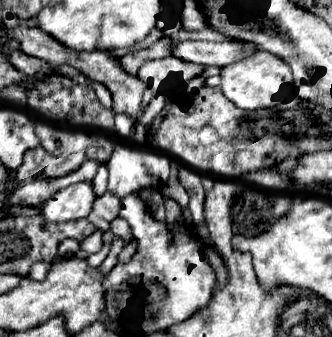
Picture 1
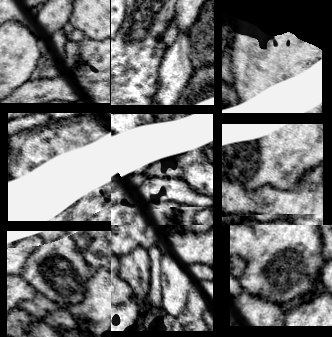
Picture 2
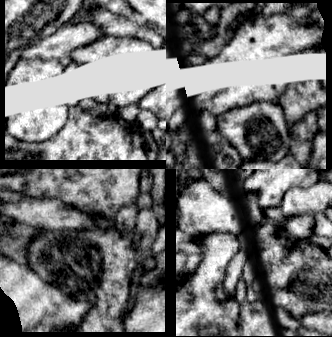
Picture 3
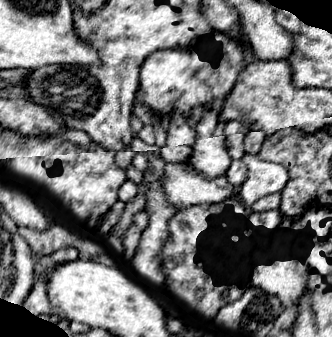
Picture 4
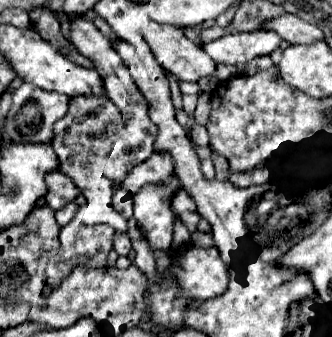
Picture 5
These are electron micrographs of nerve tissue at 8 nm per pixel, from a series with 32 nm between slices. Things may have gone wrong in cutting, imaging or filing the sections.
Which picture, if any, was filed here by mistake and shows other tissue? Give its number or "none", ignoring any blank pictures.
none

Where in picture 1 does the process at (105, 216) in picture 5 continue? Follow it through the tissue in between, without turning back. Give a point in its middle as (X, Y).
(71, 204)

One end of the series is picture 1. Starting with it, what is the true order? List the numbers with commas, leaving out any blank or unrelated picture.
1, 2, 3, 4, 5

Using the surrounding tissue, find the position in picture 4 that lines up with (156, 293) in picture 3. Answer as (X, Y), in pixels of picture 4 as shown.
(155, 103)

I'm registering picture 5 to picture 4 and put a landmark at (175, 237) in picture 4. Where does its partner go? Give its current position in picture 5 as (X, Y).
(148, 117)

